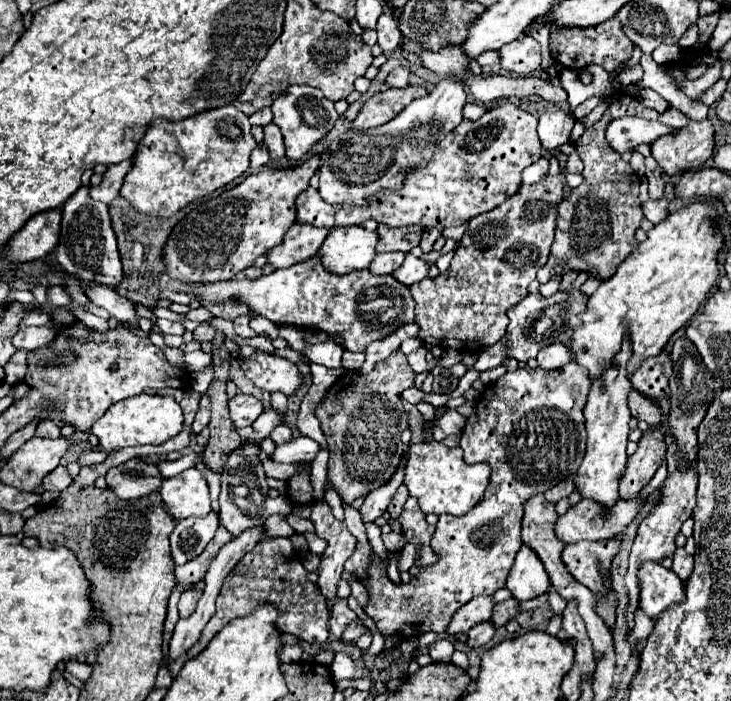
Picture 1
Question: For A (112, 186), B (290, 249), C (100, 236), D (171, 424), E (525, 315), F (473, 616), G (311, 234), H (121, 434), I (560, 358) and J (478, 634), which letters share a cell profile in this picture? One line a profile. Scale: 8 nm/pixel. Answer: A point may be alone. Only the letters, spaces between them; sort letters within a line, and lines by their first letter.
A
B G
C
D H
E
F
I
J

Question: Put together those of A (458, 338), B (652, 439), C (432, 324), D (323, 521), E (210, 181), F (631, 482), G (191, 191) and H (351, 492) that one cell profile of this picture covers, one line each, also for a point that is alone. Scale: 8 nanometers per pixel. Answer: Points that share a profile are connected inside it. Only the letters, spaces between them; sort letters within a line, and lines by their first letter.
A C
B F
D
E G
H

